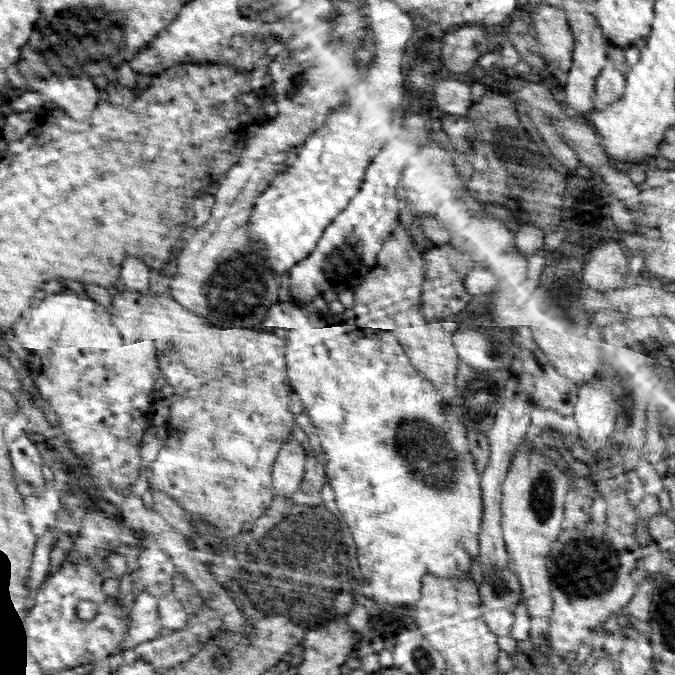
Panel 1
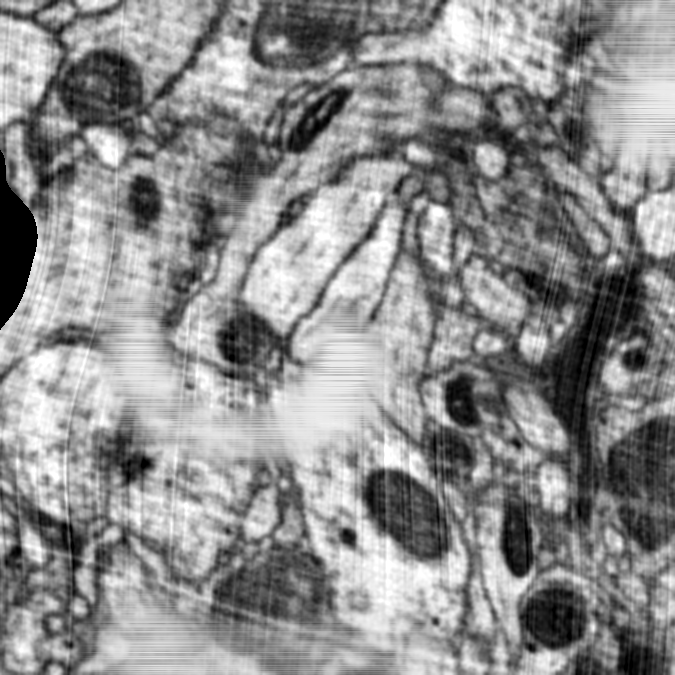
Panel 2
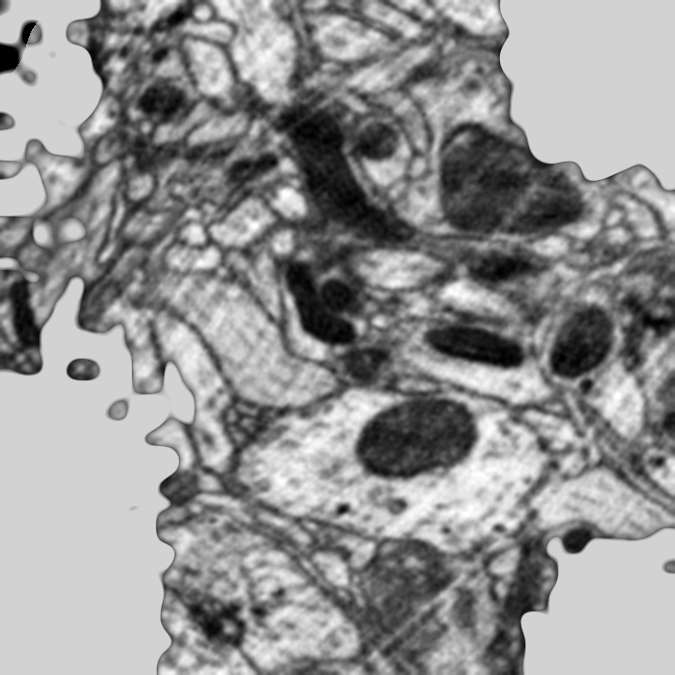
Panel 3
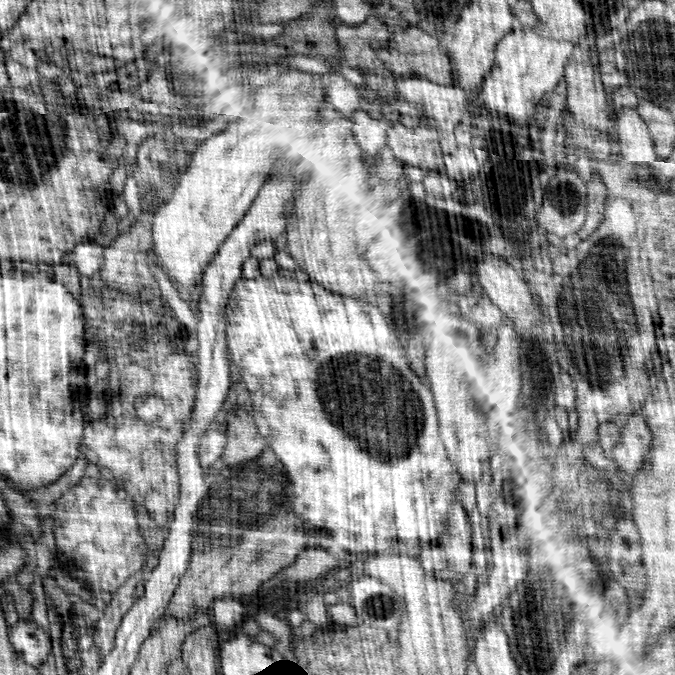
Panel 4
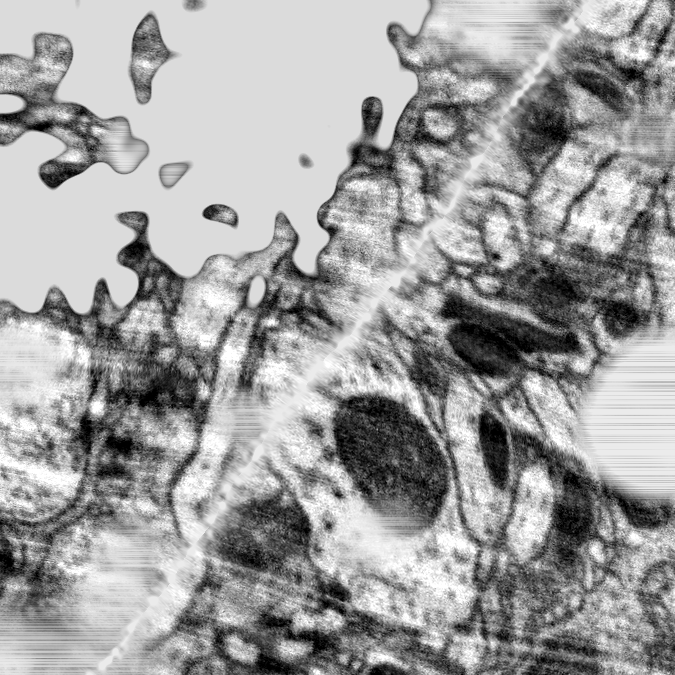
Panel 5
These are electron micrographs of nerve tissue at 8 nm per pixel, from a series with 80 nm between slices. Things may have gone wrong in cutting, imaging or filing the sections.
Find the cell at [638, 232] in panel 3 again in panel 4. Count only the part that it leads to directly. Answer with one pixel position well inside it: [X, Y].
[636, 440]

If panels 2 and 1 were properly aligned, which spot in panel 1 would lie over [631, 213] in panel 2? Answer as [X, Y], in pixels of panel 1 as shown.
[590, 126]

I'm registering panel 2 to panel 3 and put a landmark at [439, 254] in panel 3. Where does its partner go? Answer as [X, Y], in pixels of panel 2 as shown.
[580, 464]

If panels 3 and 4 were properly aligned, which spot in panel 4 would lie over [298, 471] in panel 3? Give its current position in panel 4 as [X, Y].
[269, 332]

